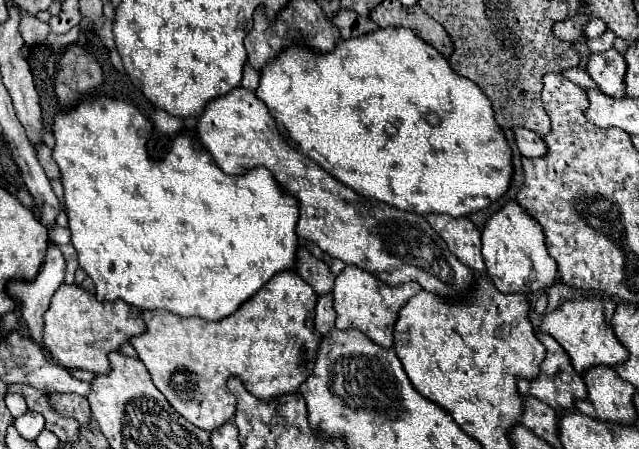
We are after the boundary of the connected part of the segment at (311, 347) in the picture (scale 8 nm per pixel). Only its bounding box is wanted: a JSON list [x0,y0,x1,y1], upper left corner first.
[130,271,322,431]

